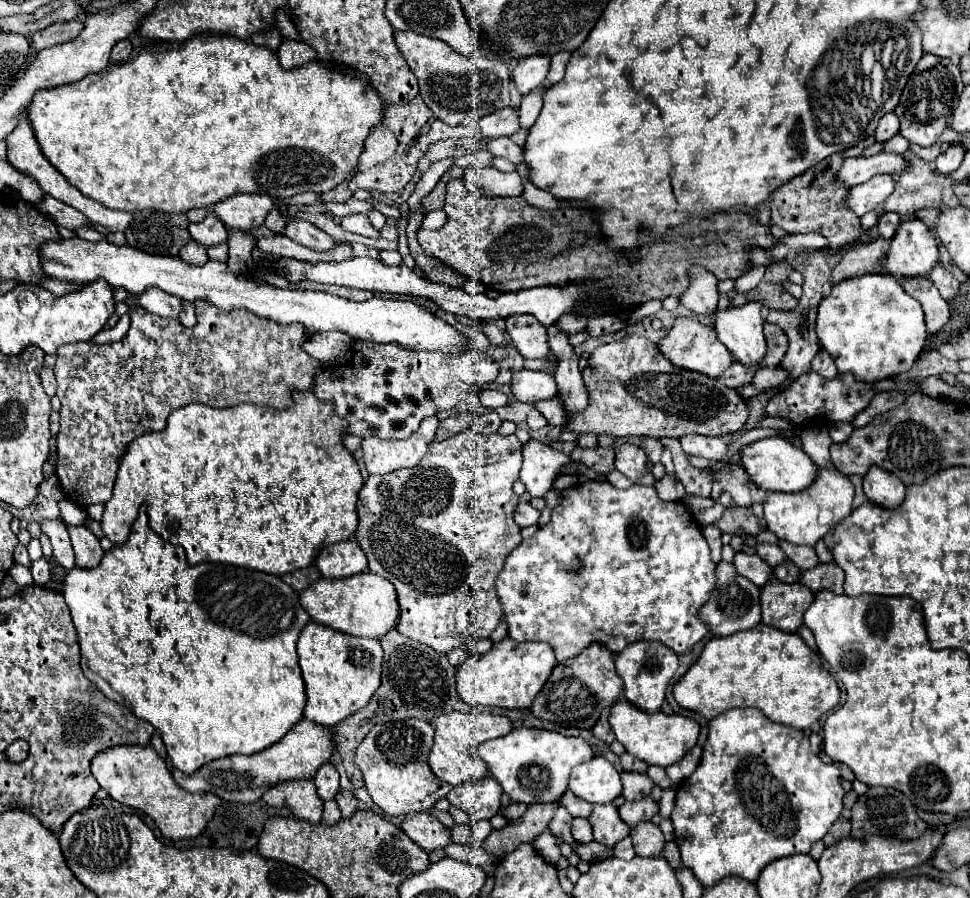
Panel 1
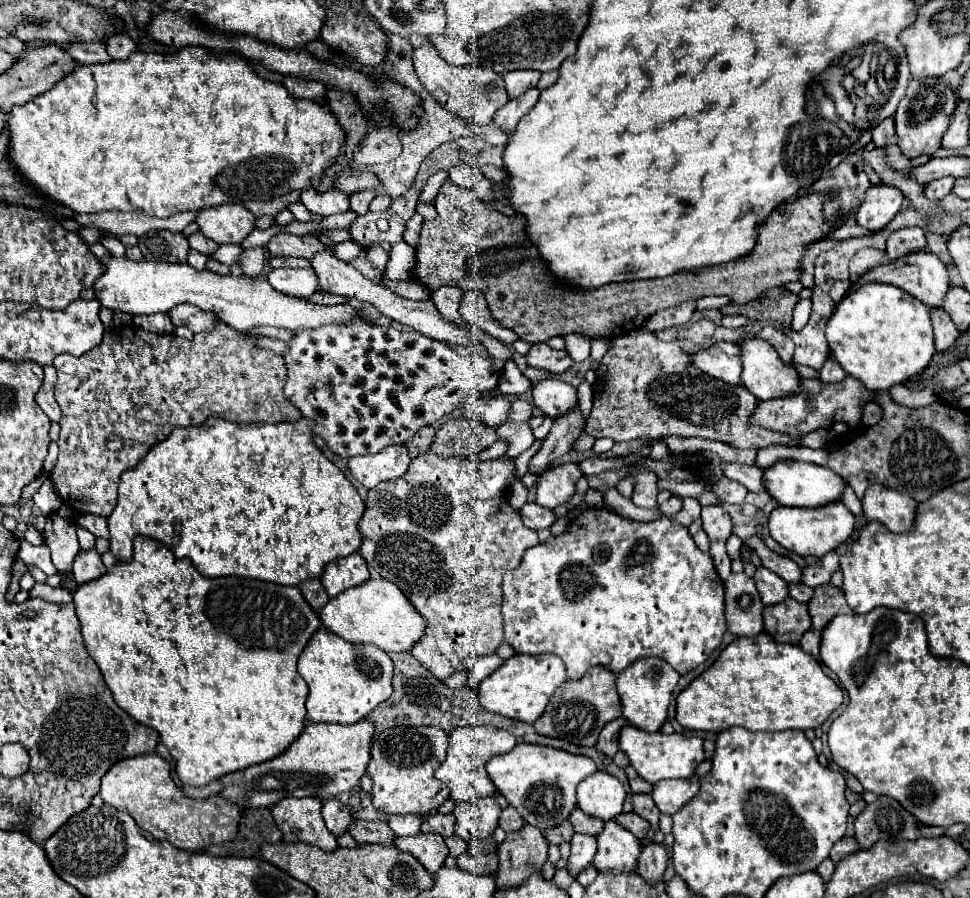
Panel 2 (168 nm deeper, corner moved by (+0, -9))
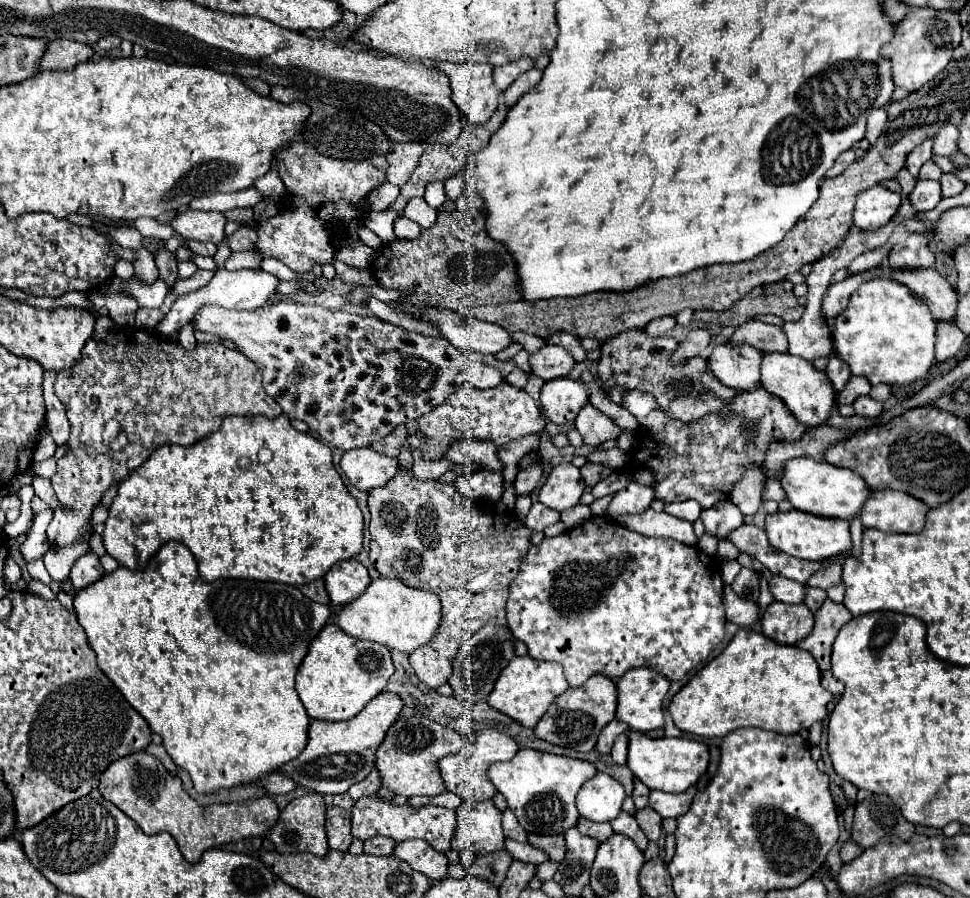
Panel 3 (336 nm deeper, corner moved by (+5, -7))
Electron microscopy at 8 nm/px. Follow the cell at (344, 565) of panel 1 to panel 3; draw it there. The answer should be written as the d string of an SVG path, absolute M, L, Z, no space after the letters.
M345 559L341 563L335 563L325 573L323 579L325 579L325 589L331 597L331 605L345 605L353 601L371 583L367 567L361 565L357 559Z

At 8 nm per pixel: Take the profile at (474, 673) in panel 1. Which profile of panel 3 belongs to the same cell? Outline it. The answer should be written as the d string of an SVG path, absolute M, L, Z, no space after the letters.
M529 655L525 657L513 657L509 661L509 665L505 667L505 671L501 671L501 675L497 677L497 685L493 687L493 691L487 697L487 703L509 715L511 719L519 721L525 727L535 727L537 721L543 717L543 713L547 711L547 707L553 703L553 699L557 695L561 695L567 689L567 681L563 675L563 667L553 663L553 661L537 661Z

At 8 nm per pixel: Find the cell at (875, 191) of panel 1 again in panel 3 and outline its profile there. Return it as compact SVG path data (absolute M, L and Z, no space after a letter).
M877 183L857 195L853 223L863 231L875 231L897 213L899 205L899 193L893 193Z

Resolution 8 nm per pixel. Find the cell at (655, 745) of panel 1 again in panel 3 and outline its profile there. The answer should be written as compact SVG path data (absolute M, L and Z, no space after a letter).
M629 731L627 735L629 735L627 765L633 771L633 775L639 777L649 789L681 793L687 787L695 785L697 779L707 771L709 749L705 743L685 739L685 737L681 737L681 739L673 739L673 737L651 739L651 737L637 733L637 731Z

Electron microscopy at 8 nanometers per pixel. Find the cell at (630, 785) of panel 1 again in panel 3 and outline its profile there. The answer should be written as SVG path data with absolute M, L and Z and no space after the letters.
M645 807L635 813L635 819L643 829L643 833L647 835L647 839L657 841L661 837L661 817L657 815L657 811L653 811L651 807Z

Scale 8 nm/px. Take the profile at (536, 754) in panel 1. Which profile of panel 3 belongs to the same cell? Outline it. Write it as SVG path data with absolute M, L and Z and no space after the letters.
M519 749L513 759L505 763L493 763L493 767L489 767L491 783L507 799L507 807L515 813L521 827L527 833L539 835L561 835L565 833L565 829L575 827L579 819L575 795L581 785L595 773L597 769L589 761L561 757L535 749Z

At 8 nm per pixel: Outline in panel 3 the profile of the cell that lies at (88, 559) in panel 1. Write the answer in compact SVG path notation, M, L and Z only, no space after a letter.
M89 551L89 553L85 553L83 557L79 557L75 561L75 565L71 567L69 579L71 579L73 587L75 587L75 591L79 591L79 589L95 583L97 579L101 579L103 573L105 571L103 571L103 567L99 563L99 557L93 551Z

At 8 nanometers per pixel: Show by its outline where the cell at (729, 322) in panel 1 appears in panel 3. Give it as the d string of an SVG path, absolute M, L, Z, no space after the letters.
M763 353L761 359L761 387L785 401L785 405L797 415L797 421L817 427L831 413L833 387L829 385L823 371L817 371L811 361L793 357L789 353Z

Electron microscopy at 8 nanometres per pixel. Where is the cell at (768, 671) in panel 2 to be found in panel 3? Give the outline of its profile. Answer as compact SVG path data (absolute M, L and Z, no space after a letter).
M741 629L737 631L737 635L729 641L729 645L723 649L721 655L717 655L711 663L707 663L669 703L669 713L675 721L675 725L681 729L681 731L687 731L687 733L693 733L693 735L703 735L703 737L725 737L727 733L739 729L739 727L759 727L759 729L767 729L767 731L775 731L775 733L783 733L783 735L789 735L789 733L797 733L799 729L809 729L815 721L821 721L825 719L827 715L827 703L833 699L833 695L823 689L821 685L821 671L817 667L817 661L813 659L813 655L809 655L807 651L801 651L799 647L795 645L779 645L775 641L771 641L769 637L765 637L761 631L753 631L753 629Z

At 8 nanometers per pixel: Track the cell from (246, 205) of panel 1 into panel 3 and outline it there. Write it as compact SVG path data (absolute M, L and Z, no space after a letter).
M187 209L173 221L173 229L181 233L185 239L195 239L195 241L211 241L211 243L221 243L225 239L225 225L227 217L219 211L191 211Z

